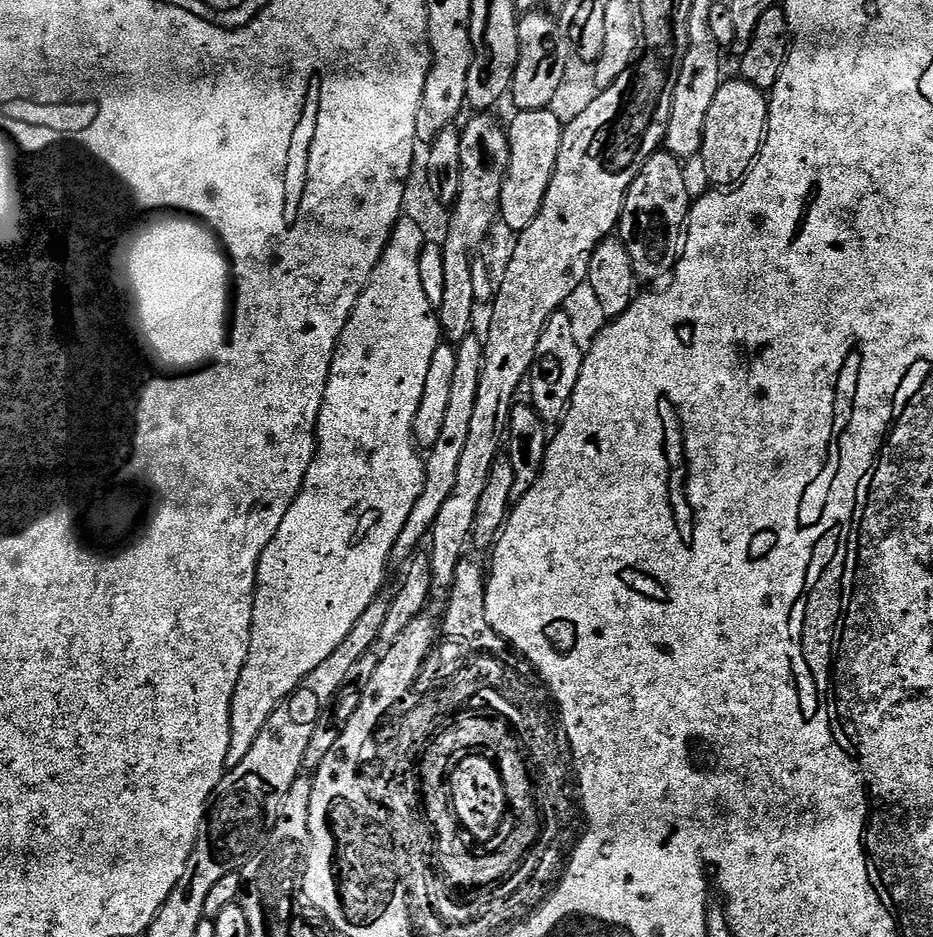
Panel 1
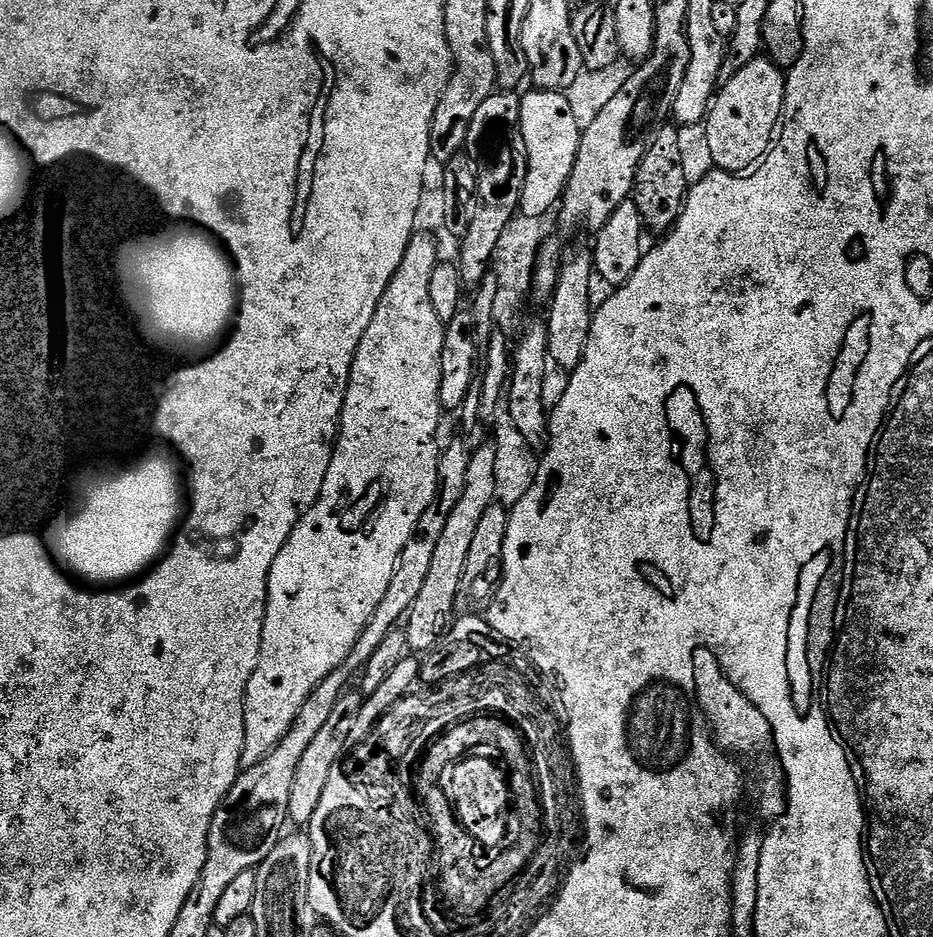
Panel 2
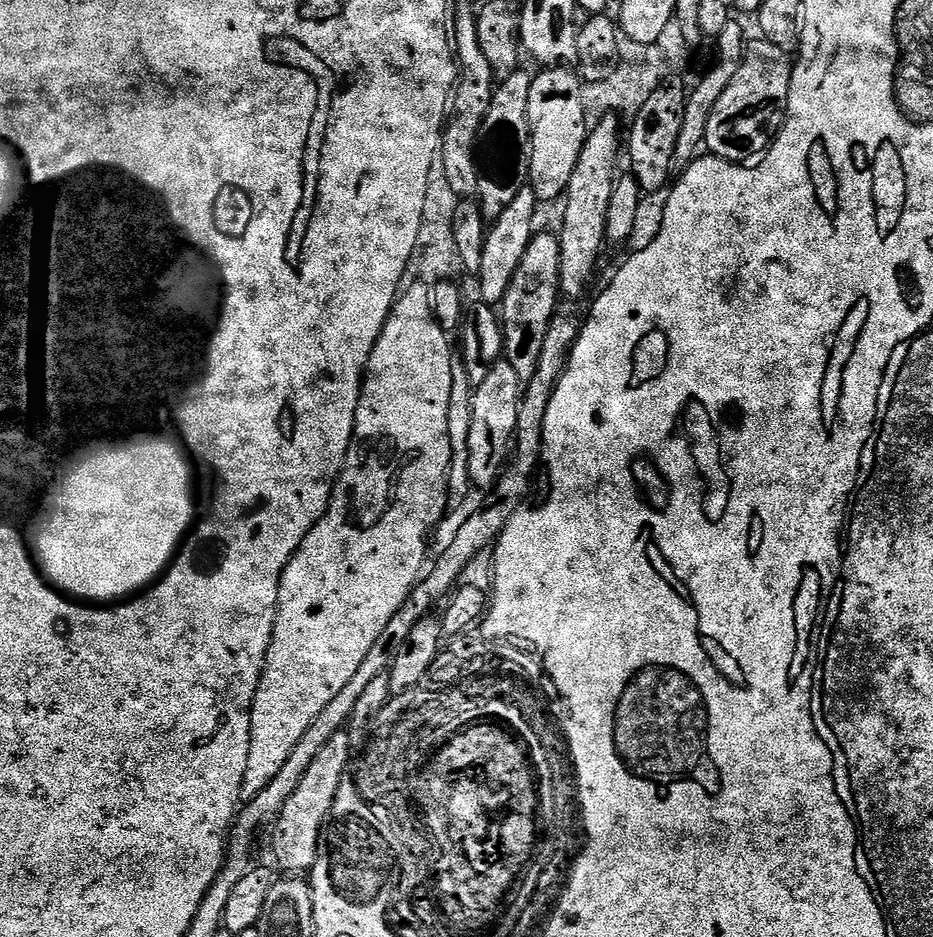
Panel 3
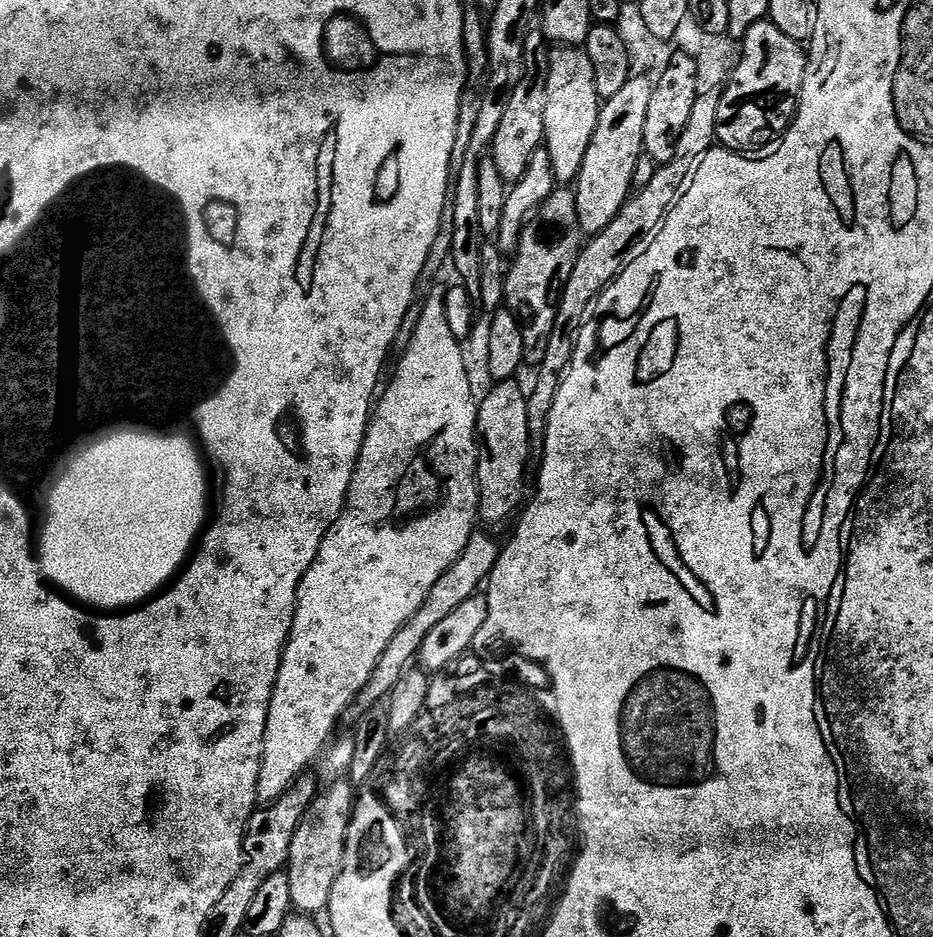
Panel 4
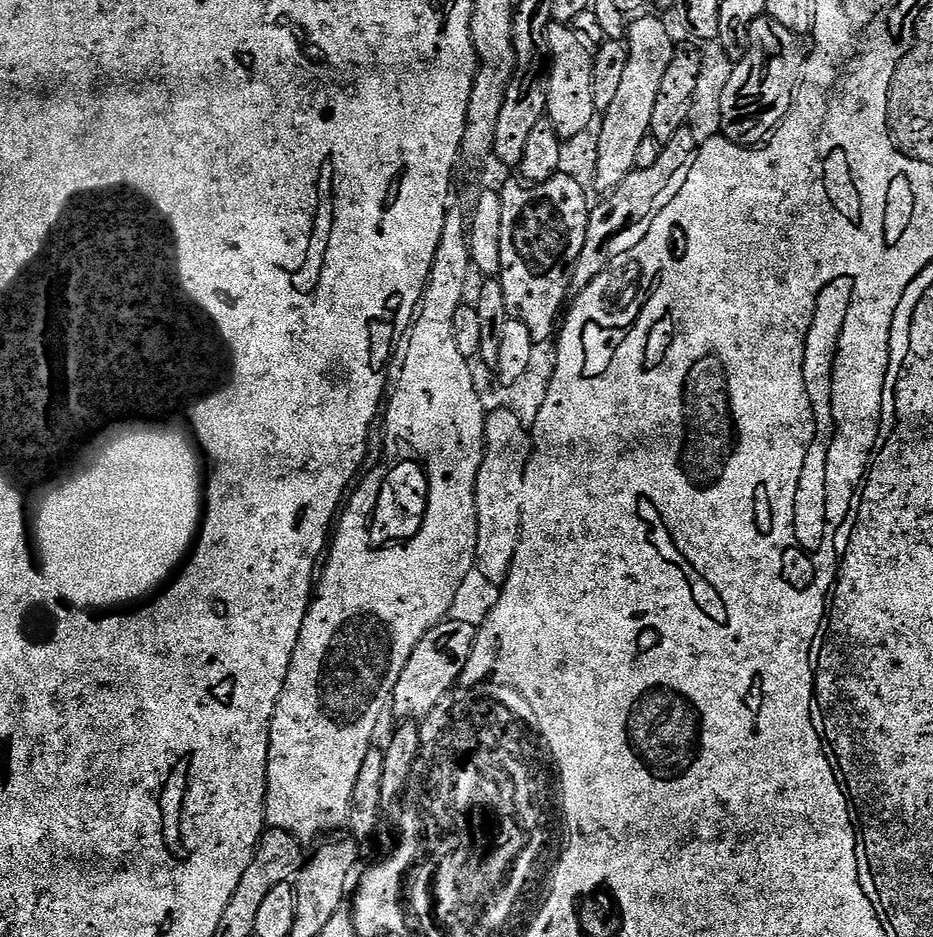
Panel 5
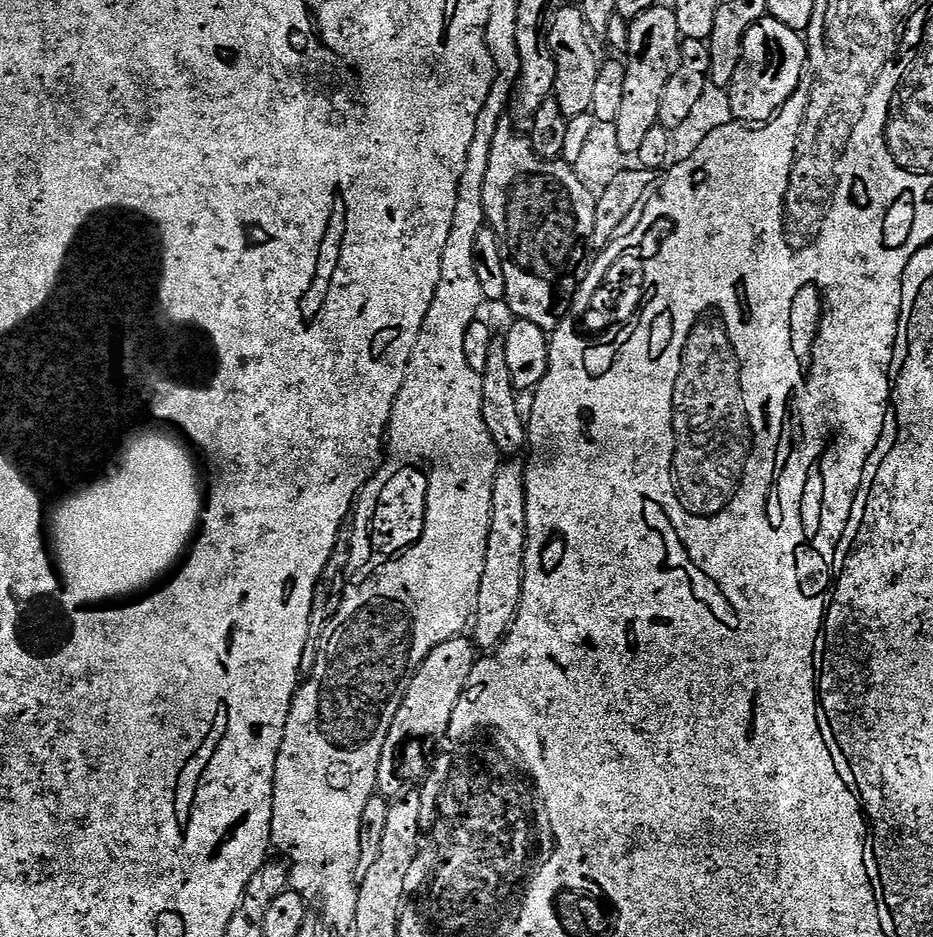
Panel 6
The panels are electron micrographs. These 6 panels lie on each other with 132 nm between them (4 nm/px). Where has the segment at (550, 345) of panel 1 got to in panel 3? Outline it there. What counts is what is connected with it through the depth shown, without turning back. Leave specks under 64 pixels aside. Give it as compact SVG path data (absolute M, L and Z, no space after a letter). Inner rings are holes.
M604 114L599 117L600 125L593 127L580 155L578 166L568 183L566 193L569 206L560 237L560 290L561 293L580 296L588 288L592 275L596 272L596 263L604 252L608 240L606 234L607 215L610 214L610 202L618 171L616 163L622 160L622 134L620 138L620 119L616 114Z

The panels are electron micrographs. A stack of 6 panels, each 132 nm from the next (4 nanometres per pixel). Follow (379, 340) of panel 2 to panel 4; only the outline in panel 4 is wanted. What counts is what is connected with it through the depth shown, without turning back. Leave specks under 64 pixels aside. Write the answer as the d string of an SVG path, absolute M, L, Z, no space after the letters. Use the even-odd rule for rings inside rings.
M436 302L431 314L425 314L417 324L416 333L410 338L410 346L403 357L395 365L396 373L392 381L379 393L375 401L372 414L368 422L368 433L364 435L364 445L360 451L360 457L356 463L356 469L350 482L348 496L344 499L344 508L340 517L330 526L310 570L302 578L302 582L296 591L296 613L292 619L292 629L288 635L288 642L284 646L284 653L280 659L278 678L274 686L274 694L268 711L268 721L264 731L264 755L260 762L260 777L258 778L258 790L256 799L261 805L273 804L286 789L296 781L297 776L305 775L308 763L315 756L324 752L336 723L345 719L349 706L356 703L356 695L366 686L370 680L370 674L378 666L378 658L382 658L382 650L390 646L390 638L406 626L408 619L416 613L426 602L426 594L450 570L450 566L466 550L466 542L471 538L474 525L477 523L477 487L476 487L476 464L477 464L477 407L478 404L471 397L470 382L467 381L466 367L463 365L463 347L456 341L454 334L450 334L450 326L444 317L443 303Z

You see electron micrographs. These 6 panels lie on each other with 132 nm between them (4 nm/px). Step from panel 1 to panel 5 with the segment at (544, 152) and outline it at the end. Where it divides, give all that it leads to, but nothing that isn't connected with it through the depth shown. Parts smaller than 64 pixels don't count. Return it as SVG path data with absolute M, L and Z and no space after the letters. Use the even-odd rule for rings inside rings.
M564 26L561 32L550 40L550 71L548 74L548 111L547 119L556 126L556 133L562 138L582 134L582 130L593 127L598 113L594 102L593 53L584 44L576 41L571 27Z

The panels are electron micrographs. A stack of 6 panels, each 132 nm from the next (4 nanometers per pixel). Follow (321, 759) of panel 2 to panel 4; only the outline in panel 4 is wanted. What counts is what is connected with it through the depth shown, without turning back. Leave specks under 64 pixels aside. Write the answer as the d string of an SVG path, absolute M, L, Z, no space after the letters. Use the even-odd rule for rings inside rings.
M347 779L336 780L321 791L306 810L298 830L294 830L294 842L290 842L290 854L286 875L290 884L293 909L300 914L323 913L328 907L330 890L344 864L344 849L348 846L348 829L354 815L353 785Z

